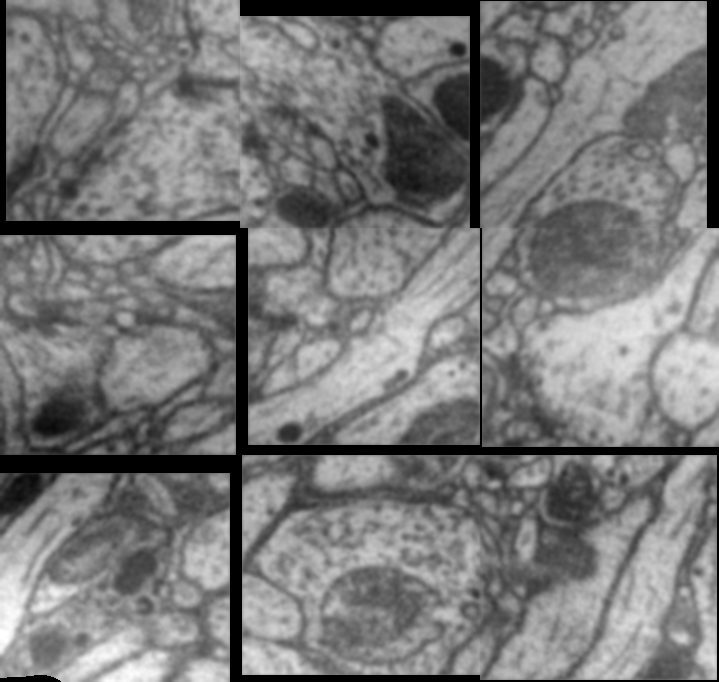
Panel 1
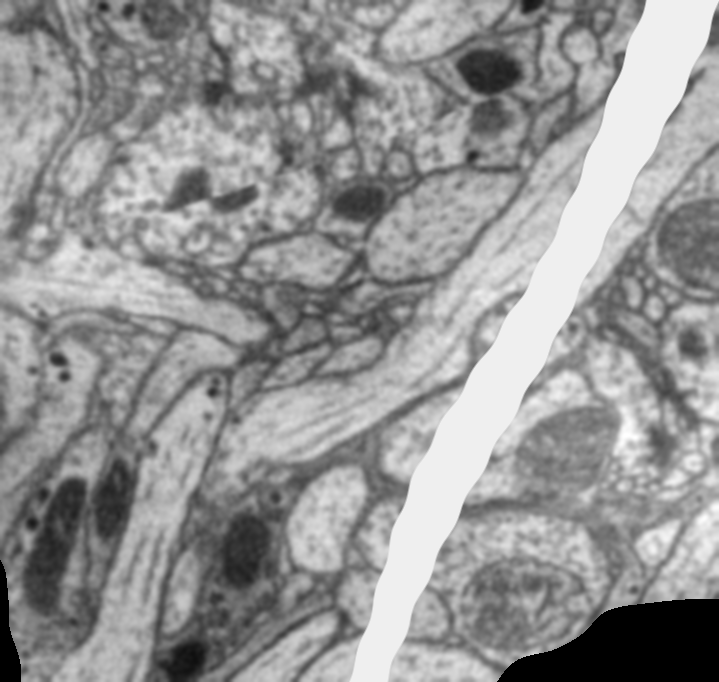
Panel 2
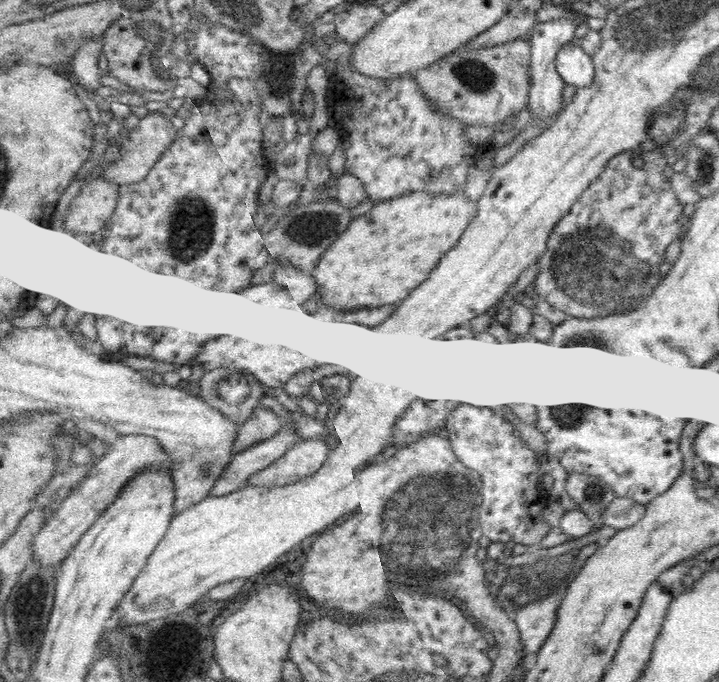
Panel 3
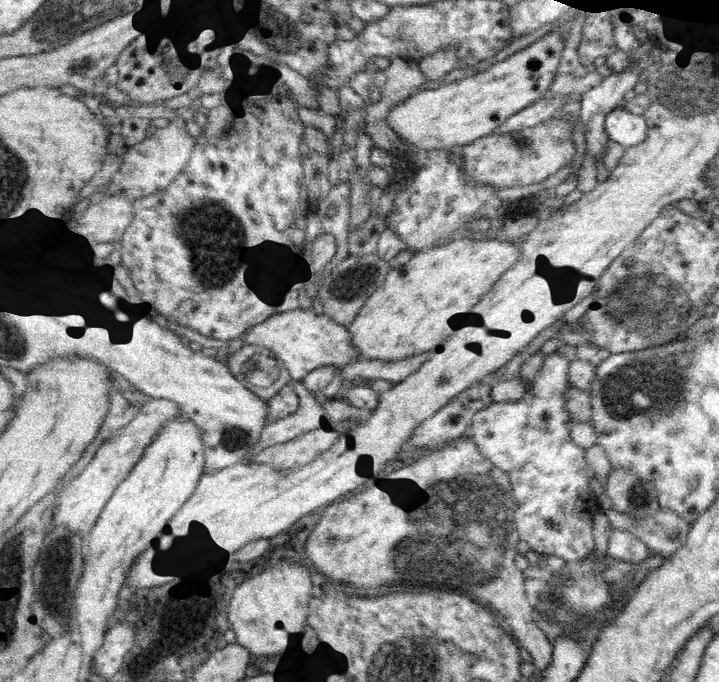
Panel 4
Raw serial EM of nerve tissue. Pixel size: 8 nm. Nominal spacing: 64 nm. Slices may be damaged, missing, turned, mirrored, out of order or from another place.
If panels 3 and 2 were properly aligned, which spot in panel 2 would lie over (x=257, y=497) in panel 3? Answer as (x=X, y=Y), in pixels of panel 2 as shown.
(x=315, y=390)

